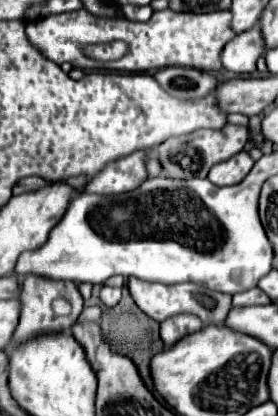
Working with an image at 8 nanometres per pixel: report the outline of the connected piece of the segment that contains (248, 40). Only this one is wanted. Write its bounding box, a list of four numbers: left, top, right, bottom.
[222,27,262,75]

